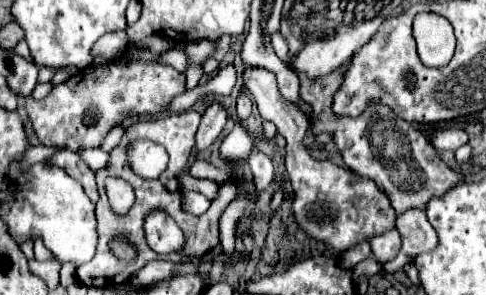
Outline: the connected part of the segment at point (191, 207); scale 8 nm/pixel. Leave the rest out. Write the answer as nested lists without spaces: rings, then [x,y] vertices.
[[[186,191],[186,197],[182,199],[182,207],[184,207],[184,211],[188,211],[188,213],[192,213],[192,215],[202,215],[202,213],[208,211],[210,201],[208,201],[202,193]]]

